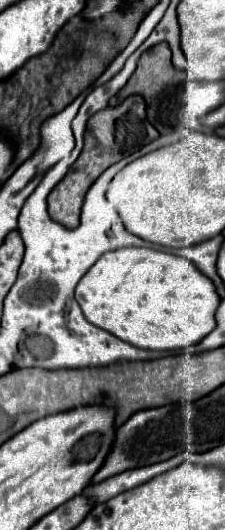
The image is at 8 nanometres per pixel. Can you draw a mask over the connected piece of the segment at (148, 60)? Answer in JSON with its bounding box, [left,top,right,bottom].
[119,42,187,134]

